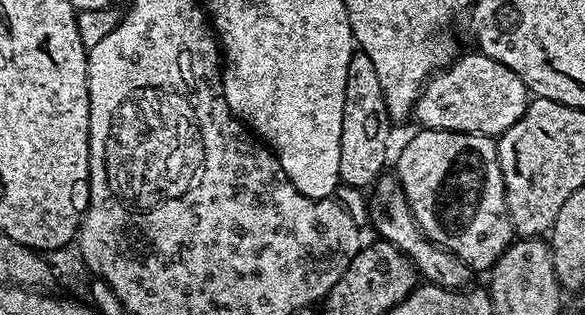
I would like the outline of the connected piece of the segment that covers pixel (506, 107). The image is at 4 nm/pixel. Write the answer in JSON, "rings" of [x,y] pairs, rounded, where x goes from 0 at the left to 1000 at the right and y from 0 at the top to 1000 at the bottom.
{"rings":[[[821,168],[790,171],[747,229],[713,314],[709,378],[737,416],[797,416],[853,435],[904,343],[908,292],[879,225]]]}

